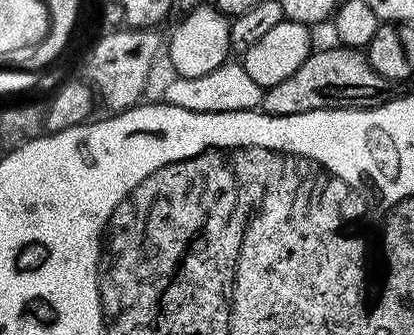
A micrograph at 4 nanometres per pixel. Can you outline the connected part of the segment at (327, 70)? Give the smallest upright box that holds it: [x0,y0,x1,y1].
[259,48,393,117]

